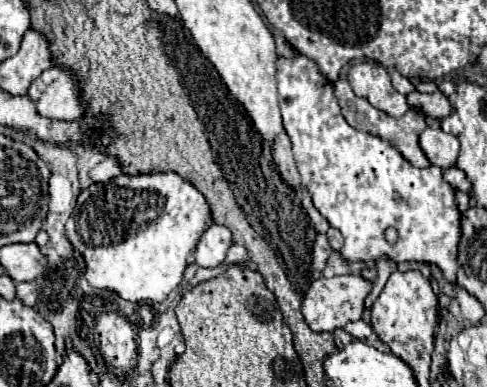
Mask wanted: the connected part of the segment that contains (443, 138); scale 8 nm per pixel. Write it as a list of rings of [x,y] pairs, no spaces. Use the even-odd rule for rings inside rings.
[[[428,126],[422,134],[420,134],[420,146],[426,154],[426,158],[440,168],[448,168],[454,166],[456,158],[458,158],[458,138],[452,134],[442,132],[438,126]]]

